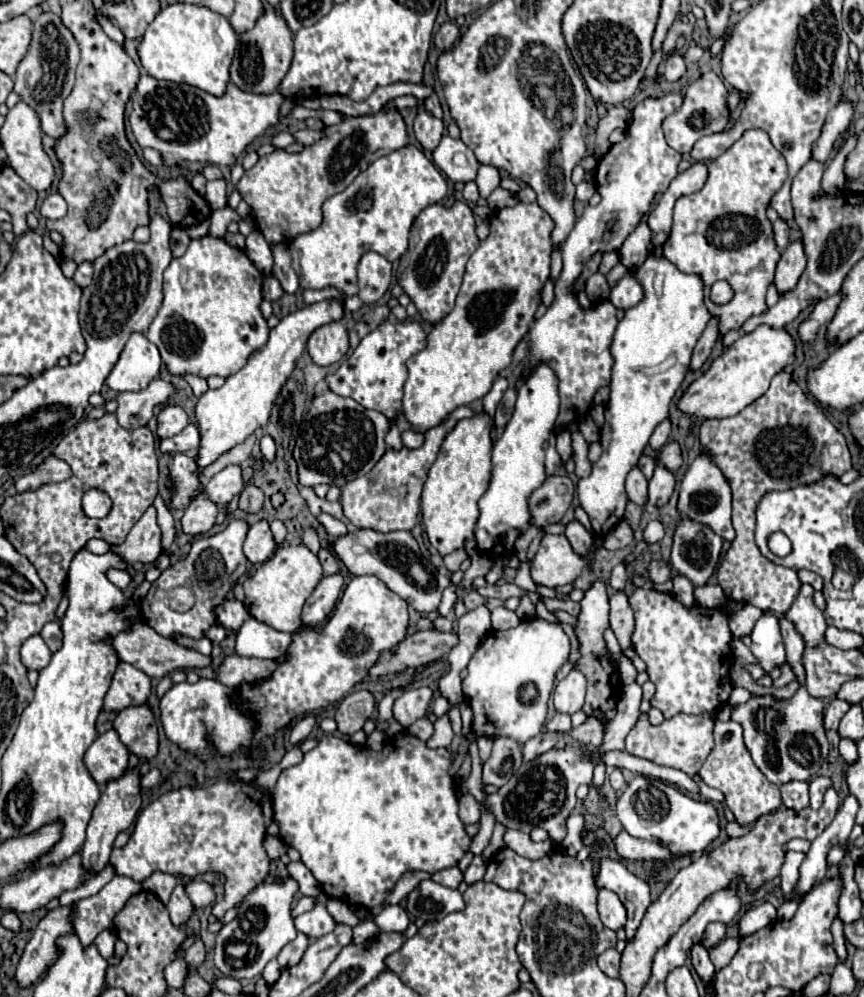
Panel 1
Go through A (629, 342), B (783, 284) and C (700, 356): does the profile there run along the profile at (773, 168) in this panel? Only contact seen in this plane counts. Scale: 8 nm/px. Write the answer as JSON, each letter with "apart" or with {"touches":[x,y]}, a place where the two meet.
{"A":{"touches":[691,274]},"B":{"touches":[775,267]},"C":{"touches":[717,323]}}

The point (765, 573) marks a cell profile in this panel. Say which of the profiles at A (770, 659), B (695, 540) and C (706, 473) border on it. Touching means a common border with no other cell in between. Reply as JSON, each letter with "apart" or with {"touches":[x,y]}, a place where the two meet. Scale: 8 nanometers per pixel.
{"A":{"touches":[770,611]},"B":{"touches":[719,562]},"C":{"touches":[730,490]}}

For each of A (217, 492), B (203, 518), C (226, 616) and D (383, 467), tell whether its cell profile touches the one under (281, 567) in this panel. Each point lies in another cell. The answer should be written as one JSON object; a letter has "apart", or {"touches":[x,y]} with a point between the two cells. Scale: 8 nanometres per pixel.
{"A":"apart","B":"apart","C":{"touches":[247,608]},"D":"apart"}

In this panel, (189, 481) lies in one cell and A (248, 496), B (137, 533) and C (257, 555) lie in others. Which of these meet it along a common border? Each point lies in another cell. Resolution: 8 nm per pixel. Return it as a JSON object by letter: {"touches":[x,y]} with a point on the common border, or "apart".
{"A":"apart","B":"apart","C":"apart"}

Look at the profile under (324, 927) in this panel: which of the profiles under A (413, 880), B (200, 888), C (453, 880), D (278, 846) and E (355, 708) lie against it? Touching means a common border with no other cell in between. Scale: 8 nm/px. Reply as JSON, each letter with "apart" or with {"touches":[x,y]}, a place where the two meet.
{"A":"apart","B":"apart","C":"apart","D":"apart","E":"apart"}

